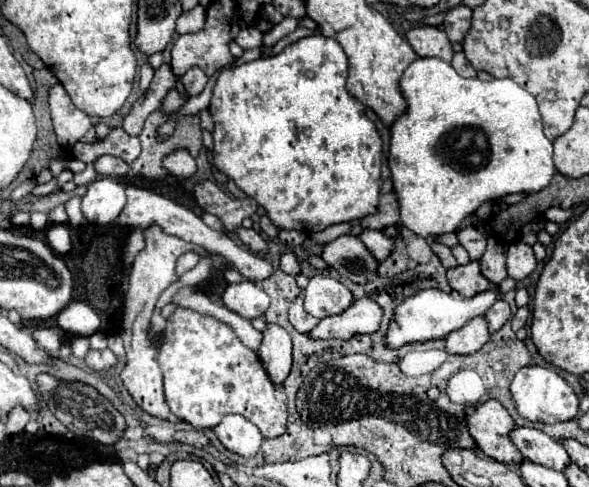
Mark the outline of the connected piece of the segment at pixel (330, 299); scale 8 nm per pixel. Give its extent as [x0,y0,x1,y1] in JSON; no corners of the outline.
[304,273,354,319]

